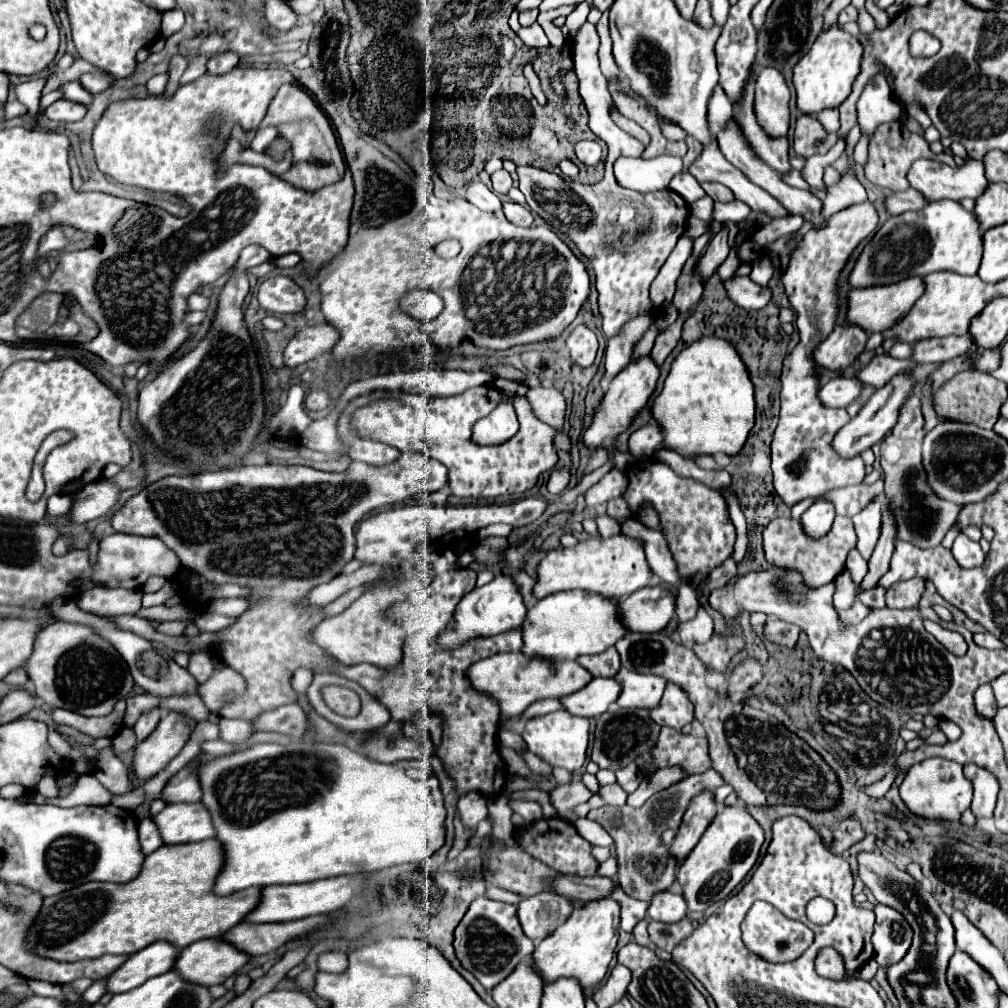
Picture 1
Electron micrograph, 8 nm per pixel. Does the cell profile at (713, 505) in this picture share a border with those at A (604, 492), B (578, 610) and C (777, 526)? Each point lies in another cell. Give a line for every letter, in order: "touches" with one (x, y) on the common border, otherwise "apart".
A: touches (627, 484)
B: apart
C: apart

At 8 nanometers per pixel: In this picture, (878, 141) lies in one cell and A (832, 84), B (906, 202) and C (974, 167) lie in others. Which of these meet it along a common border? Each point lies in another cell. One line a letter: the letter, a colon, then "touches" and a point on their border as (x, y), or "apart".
A: apart
B: touches (899, 190)
C: touches (927, 159)

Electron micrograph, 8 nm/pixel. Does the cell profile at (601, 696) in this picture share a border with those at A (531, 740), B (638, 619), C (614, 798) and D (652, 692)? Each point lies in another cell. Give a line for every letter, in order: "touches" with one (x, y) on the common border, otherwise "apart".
A: touches (577, 715)
B: apart
C: apart
D: touches (620, 691)

